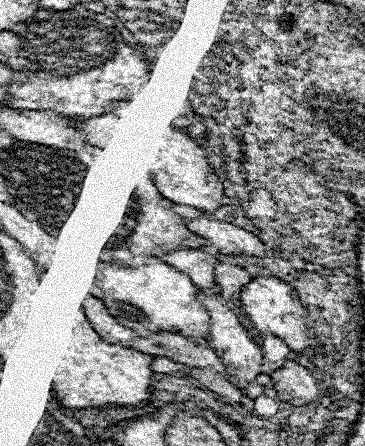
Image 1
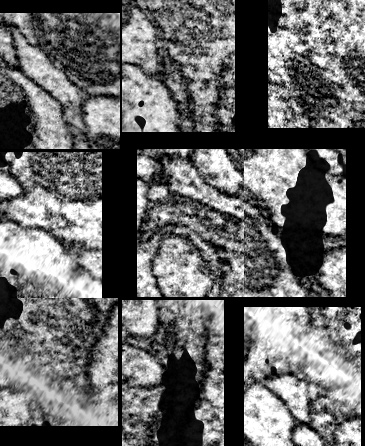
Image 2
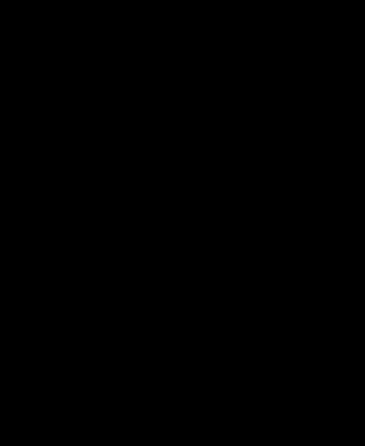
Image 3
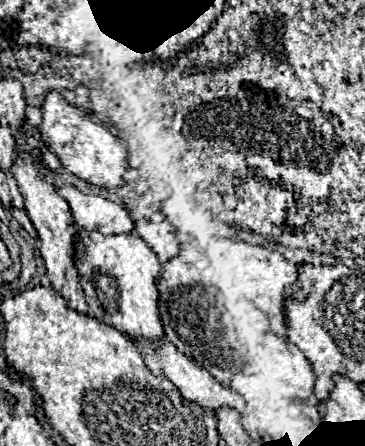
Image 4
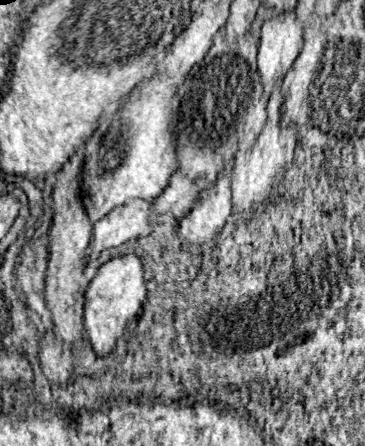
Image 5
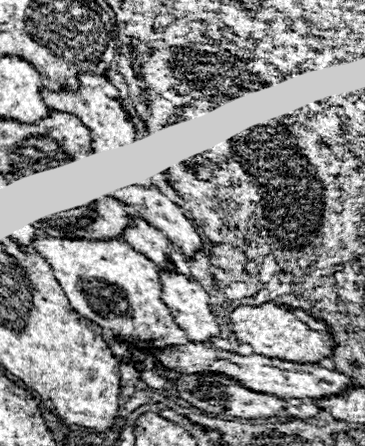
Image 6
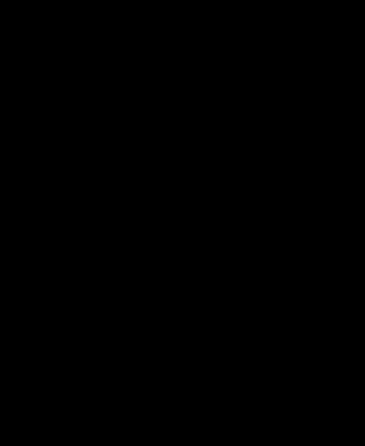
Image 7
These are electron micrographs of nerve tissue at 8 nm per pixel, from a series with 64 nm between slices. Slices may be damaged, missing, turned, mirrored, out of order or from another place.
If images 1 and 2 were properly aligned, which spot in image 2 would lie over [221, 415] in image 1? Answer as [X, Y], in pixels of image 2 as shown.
[204, 239]

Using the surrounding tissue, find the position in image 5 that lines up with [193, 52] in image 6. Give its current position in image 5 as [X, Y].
[341, 226]

